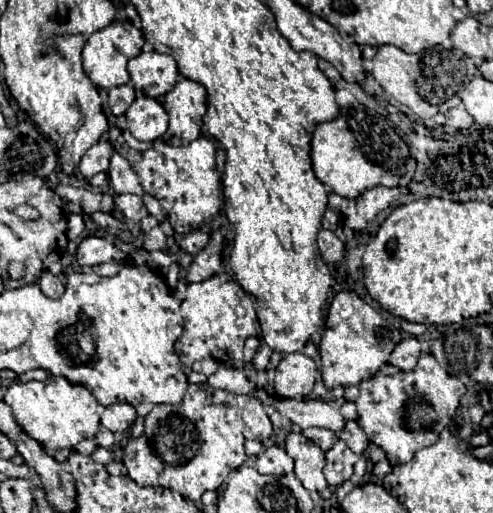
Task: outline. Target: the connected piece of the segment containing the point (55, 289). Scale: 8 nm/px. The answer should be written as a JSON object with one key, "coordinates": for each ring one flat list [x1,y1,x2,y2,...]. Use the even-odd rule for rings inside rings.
{"coordinates":[[43,272,43,274,39,276,37,284,39,284,41,292,43,292,45,296,49,296,49,298,55,298,55,296,63,294,63,290,65,290,64,283,60,276,53,276,51,272]]}

